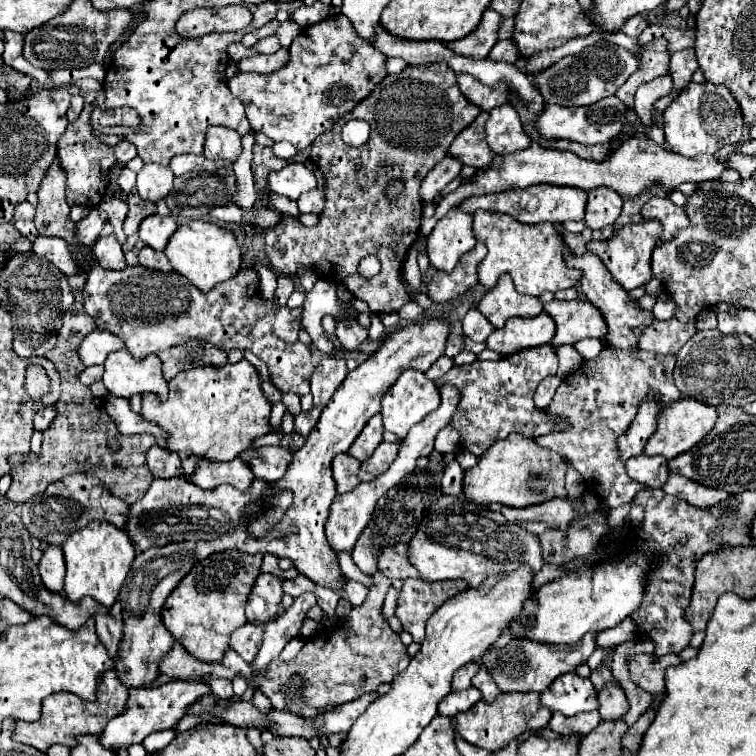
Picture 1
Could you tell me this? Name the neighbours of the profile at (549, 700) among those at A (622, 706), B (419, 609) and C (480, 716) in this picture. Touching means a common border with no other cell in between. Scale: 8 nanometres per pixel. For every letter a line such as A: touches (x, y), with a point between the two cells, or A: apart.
A: touches (597, 701)
B: apart
C: touches (544, 704)

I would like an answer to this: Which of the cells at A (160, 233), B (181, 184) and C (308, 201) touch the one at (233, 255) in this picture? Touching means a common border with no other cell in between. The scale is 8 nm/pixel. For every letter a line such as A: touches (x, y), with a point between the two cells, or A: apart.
A: touches (170, 238)
B: touches (192, 220)
C: apart

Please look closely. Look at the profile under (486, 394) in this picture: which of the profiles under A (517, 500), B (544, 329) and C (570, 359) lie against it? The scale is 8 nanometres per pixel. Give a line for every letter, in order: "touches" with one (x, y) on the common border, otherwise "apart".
A: touches (506, 437)
B: touches (527, 348)
C: touches (558, 359)

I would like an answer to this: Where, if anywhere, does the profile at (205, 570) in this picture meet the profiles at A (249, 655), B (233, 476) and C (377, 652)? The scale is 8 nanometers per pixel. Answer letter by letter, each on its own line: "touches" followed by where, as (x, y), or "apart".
A: touches (233, 631)
B: apart
C: touches (197, 657)

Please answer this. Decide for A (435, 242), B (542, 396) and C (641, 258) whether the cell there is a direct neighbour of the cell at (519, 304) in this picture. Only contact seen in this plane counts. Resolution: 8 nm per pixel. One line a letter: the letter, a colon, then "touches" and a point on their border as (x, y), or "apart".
A: apart
B: apart
C: apart

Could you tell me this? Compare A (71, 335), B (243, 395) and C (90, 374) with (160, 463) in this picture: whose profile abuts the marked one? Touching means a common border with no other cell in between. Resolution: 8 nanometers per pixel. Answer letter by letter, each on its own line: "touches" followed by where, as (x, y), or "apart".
A: touches (146, 462)
B: touches (173, 451)
C: apart

